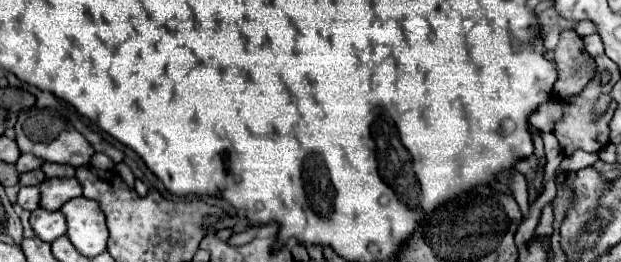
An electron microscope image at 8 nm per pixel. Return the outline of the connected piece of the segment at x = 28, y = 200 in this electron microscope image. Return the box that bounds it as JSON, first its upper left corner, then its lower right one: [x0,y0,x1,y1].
[18,186,40,210]

